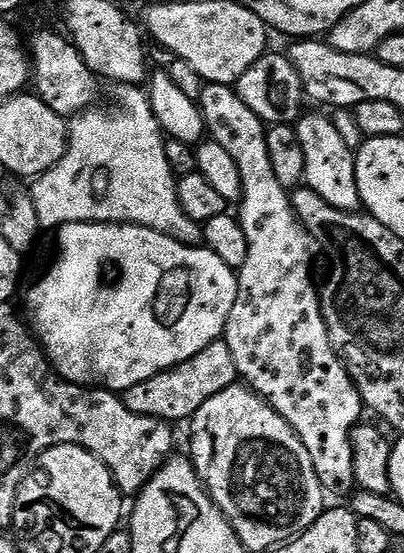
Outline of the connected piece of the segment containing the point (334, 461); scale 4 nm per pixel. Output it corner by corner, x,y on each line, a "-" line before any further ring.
205,84
198,104
201,115
204,116
207,136
211,140
216,141
218,147
224,148
230,154
234,167
238,167
238,175
242,177
242,195
238,202
238,208
240,208
238,220
242,231
246,231
248,254
246,255
246,263
242,263
242,267
238,271
240,279
238,283
238,299
234,299
234,307
230,307
230,315
226,319
226,327
224,328
222,339
230,347
230,355
234,355
234,367
239,380
247,385
253,393
261,397
271,409
278,411
278,415
282,415
282,419
286,419
286,423
298,435
298,439
302,439
306,451
310,451
310,463
314,463
314,471
318,475
320,485
324,488
325,494
351,494
356,485
354,463
352,462
352,431
357,425
361,424
362,417
360,417
360,412
365,412
366,406
363,399
360,398
360,393
357,391
355,383
352,382
351,375
348,374
348,368
344,366
344,362
340,360
340,356
336,354
334,347
330,343
328,328
324,322
324,309
320,306
322,293
318,285
316,289
316,281
312,278
312,249
315,250
317,248
316,241
309,235
307,227
297,219
289,190
284,189
282,183
278,183
278,178
274,176
274,167
270,164
270,153
266,148
266,126
264,121
258,119
258,115
254,115
254,111
250,111
250,107
246,107
246,103
242,103
242,99
236,93
235,88
230,85

